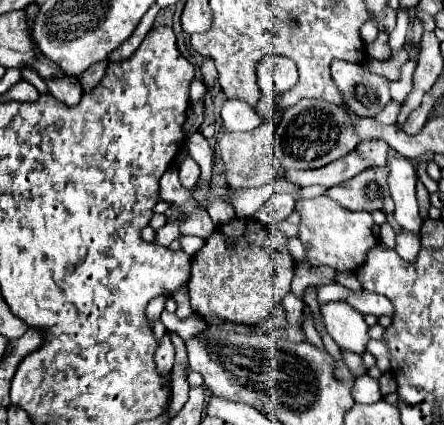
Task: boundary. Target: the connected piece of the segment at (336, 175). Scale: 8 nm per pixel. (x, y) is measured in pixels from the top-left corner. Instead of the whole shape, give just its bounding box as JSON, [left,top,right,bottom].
[284,149,370,187]

